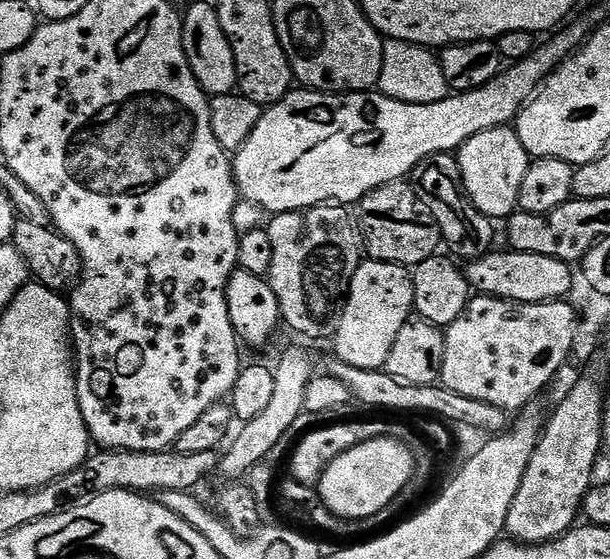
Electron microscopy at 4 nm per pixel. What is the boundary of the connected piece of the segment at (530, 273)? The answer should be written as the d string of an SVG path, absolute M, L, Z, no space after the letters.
M492 251L474 258L466 266L467 281L476 294L499 297L502 301L517 301L521 305L541 305L544 301L561 301L575 285L572 266L561 259L549 259L549 255L529 255L506 251Z

